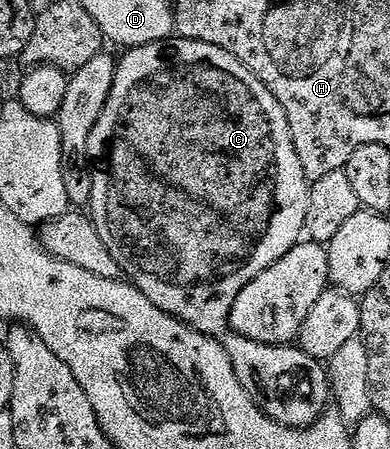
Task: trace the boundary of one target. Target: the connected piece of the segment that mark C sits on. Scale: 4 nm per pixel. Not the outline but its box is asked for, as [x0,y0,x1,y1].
[86,37,332,427]

